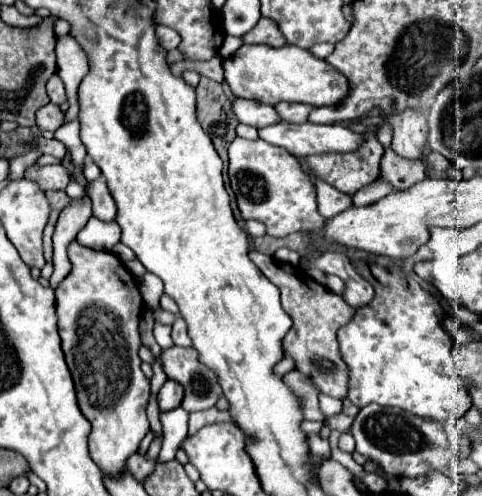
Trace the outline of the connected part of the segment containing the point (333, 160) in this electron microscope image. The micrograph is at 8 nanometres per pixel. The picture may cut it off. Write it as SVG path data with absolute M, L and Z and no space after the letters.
M368 131L364 137L364 143L356 151L310 155L306 161L314 169L314 175L350 195L376 181L380 177L380 157L384 147L376 139L376 133Z

